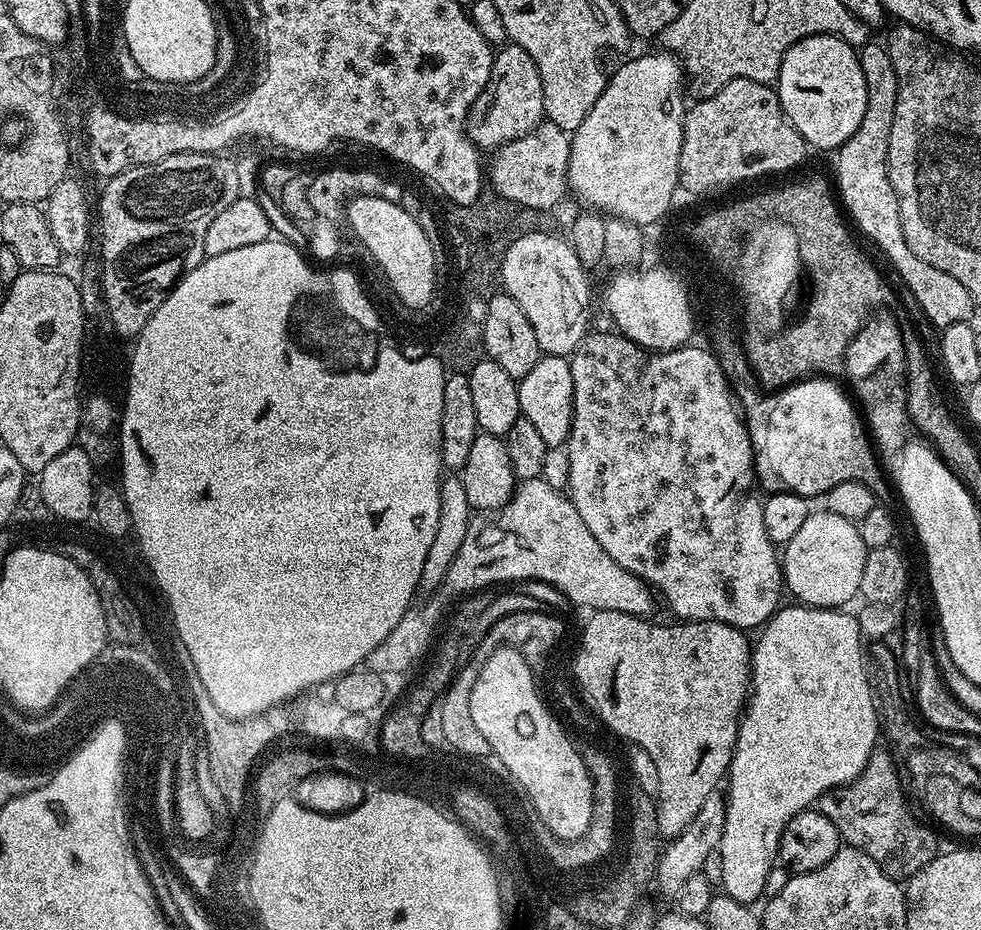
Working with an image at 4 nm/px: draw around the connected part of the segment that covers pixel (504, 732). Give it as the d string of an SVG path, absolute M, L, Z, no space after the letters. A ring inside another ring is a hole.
M496 646L483 659L484 664L479 665L477 681L470 694L470 717L473 718L475 734L480 735L492 747L489 748L491 755L497 756L524 788L544 825L560 841L579 839L586 834L592 820L592 779L588 777L581 749L572 745L563 726L555 720L553 709L546 703L541 689L536 689L537 677L522 654L510 647Z

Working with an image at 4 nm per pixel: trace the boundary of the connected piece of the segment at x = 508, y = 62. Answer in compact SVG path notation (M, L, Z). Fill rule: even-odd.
M505 43L493 55L492 79L468 112L468 139L481 150L495 150L503 144L522 138L528 132L533 132L544 119L542 80L534 58L530 58L530 54L522 50L522 46Z

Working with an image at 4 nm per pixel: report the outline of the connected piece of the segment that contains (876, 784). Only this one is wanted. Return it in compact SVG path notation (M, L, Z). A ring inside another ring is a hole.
M877 747L870 754L866 766L848 784L832 788L820 795L818 810L834 822L841 841L847 847L862 850L881 870L893 878L913 876L938 855L936 836L924 824L919 824L908 809L904 788L900 785L900 772L896 760L884 749Z

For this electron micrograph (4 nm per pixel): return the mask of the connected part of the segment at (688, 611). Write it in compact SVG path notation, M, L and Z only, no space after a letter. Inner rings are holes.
M589 331L584 341L570 357L570 374L574 374L574 410L572 429L568 435L567 450L570 458L570 478L567 495L578 510L578 518L586 522L586 530L598 538L598 546L640 580L646 581L668 603L673 617L684 622L693 620L717 620L741 630L759 629L767 625L781 607L782 560L777 545L766 534L764 506L761 497L752 493L754 488L754 465L752 443L744 426L741 413L730 395L728 378L722 374L722 366L707 347L672 348L669 352L654 352L642 348L632 340L612 332Z

